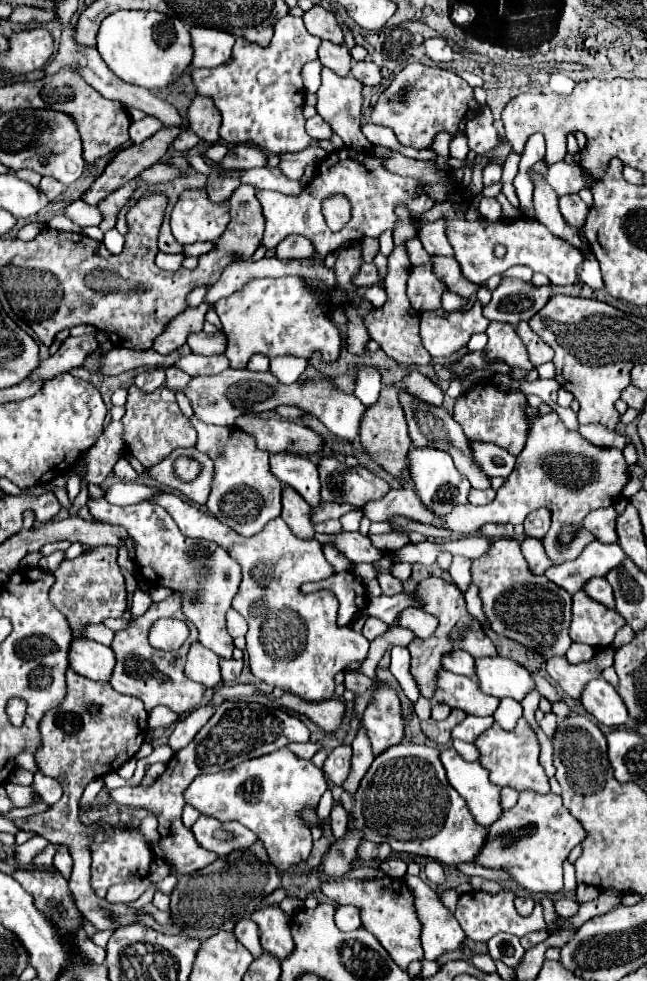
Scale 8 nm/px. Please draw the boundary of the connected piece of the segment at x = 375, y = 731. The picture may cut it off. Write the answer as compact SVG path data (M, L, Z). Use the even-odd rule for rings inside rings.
M380 685L374 691L374 699L364 711L364 729L372 743L374 757L402 741L404 719L400 713L398 695L392 687Z

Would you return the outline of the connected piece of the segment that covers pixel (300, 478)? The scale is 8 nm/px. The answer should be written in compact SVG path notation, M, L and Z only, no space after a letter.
M274 453L270 455L270 471L282 483L296 489L310 507L316 507L320 503L318 469L308 457L294 453Z

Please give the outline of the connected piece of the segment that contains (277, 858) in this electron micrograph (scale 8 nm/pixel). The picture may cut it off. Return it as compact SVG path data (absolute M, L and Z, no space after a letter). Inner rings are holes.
M282 747L274 753L248 759L230 771L198 775L184 791L184 799L200 813L216 817L220 823L234 819L252 829L264 844L270 863L278 871L286 871L300 861L306 861L310 855L312 837L300 813L304 807L316 807L326 789L328 785L322 769L318 769L310 759L302 759L288 747ZM254 779L260 781L260 795L244 795L244 783Z

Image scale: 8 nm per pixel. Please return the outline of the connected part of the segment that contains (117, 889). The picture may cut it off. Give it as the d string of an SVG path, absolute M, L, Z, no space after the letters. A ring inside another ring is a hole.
M138 879L138 881L130 881L126 885L114 885L108 889L106 899L110 899L110 903L130 903L136 901L148 887L148 879Z

